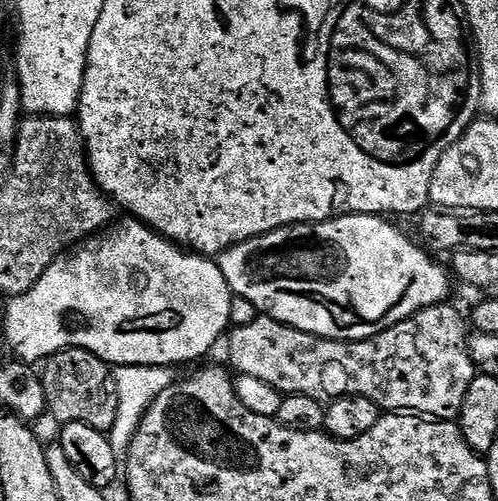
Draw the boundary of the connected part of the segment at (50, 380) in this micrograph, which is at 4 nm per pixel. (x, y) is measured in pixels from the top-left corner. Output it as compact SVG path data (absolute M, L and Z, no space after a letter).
M68 347L44 360L39 374L48 414L57 418L62 425L91 425L91 429L106 433L113 428L115 417L119 417L119 393L115 389L113 367L98 355L87 349Z

